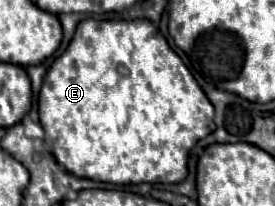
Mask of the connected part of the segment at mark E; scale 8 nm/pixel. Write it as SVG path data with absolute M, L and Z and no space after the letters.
M85 19L77 25L77 31L69 43L69 47L53 61L51 69L47 71L45 83L39 93L39 119L45 129L45 141L51 145L51 151L59 165L63 165L69 173L93 181L113 183L113 185L129 185L129 183L179 183L187 177L187 157L193 145L209 135L213 131L213 105L205 97L203 89L197 85L191 71L185 67L185 63L179 59L179 55L169 47L167 39L159 33L155 25L151 25L149 19Z

